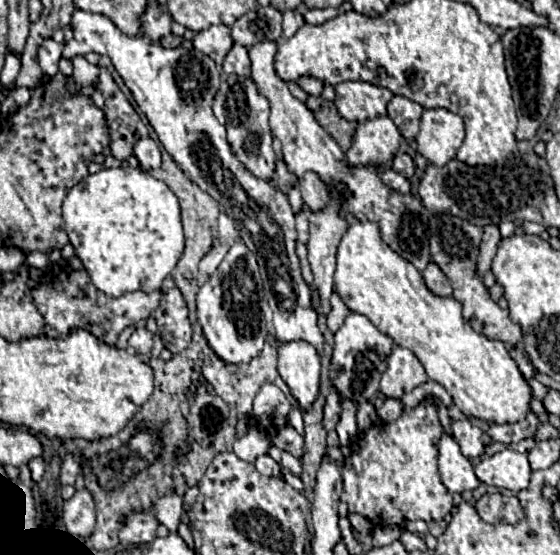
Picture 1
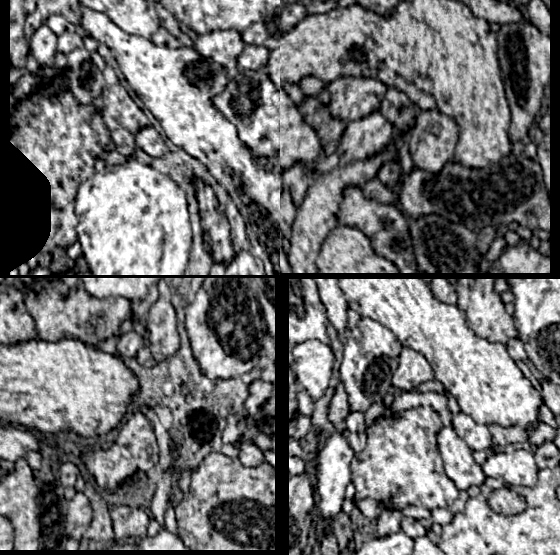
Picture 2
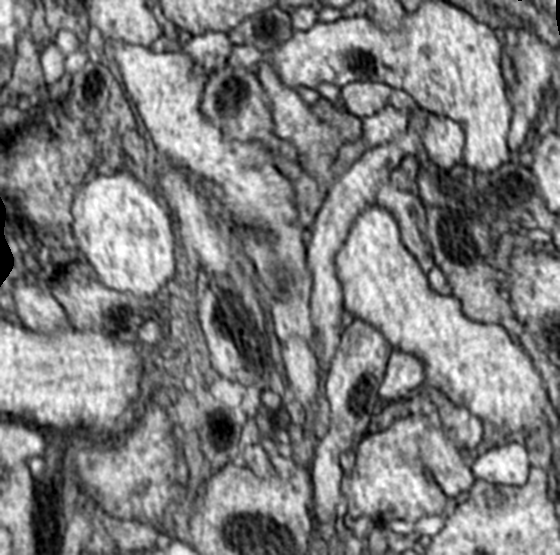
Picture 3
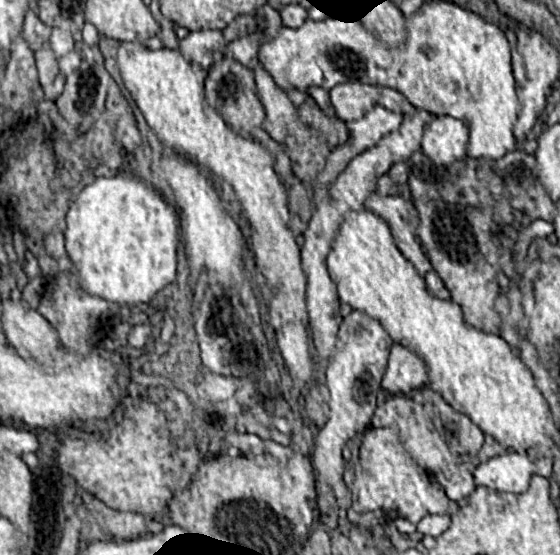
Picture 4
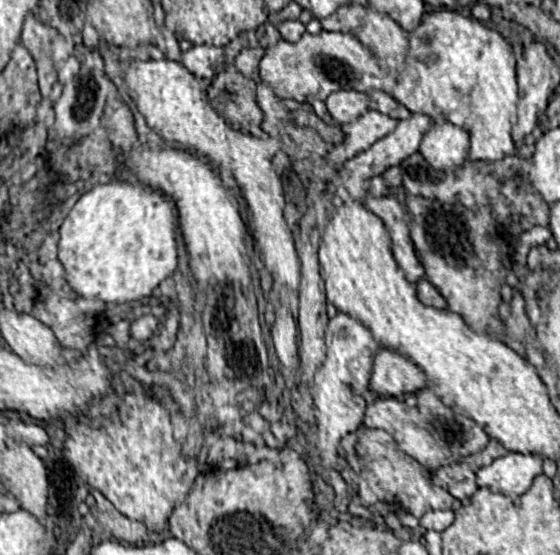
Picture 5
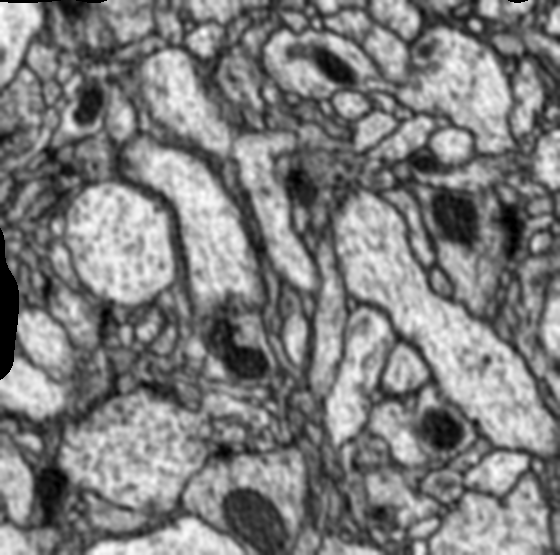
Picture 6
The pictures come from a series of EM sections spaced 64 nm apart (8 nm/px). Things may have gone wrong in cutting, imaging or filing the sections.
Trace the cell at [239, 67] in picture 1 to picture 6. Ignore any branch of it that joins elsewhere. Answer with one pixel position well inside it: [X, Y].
[258, 33]

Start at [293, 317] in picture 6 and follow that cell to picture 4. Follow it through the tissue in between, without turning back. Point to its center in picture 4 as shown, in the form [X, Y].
[292, 338]

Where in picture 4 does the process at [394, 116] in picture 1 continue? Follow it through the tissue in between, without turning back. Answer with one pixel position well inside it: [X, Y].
[392, 100]

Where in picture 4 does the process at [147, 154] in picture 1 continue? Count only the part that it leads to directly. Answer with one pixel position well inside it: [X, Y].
[128, 135]

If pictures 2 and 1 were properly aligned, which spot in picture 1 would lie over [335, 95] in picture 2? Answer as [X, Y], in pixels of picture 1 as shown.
[338, 99]

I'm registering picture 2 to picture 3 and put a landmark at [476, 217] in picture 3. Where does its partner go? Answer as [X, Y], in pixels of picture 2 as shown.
[470, 215]

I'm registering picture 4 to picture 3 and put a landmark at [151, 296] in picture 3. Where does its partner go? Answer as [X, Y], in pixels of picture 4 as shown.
[145, 301]

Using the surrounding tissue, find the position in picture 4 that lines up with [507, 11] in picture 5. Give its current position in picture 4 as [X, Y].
[502, 5]

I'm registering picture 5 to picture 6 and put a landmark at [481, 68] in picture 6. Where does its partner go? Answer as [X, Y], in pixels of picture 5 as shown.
[486, 58]

